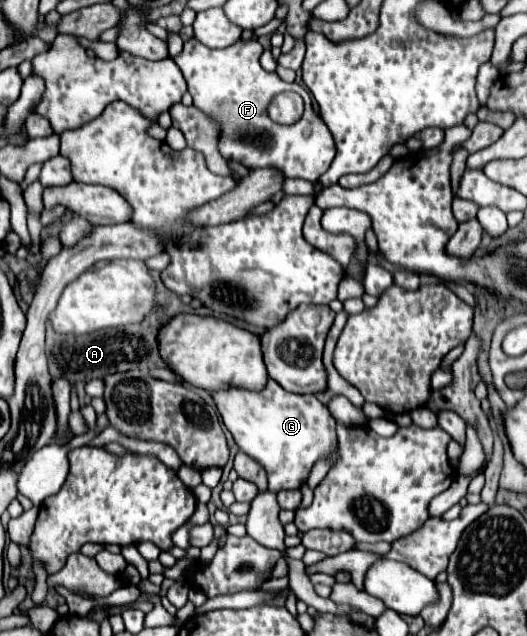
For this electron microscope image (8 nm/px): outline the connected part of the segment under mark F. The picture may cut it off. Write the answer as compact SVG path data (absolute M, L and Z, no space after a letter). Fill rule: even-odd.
M198 38L184 42L182 52L172 58L182 70L194 106L210 114L220 128L218 150L228 160L236 160L246 168L274 166L288 178L302 178L316 182L332 164L336 146L328 126L314 114L310 94L300 84L280 80L276 72L266 72L260 64L264 48L256 39L238 40L236 44L214 50L204 46ZM280 92L298 92L304 98L304 114L298 122L284 126L272 122L268 116L270 100Z

